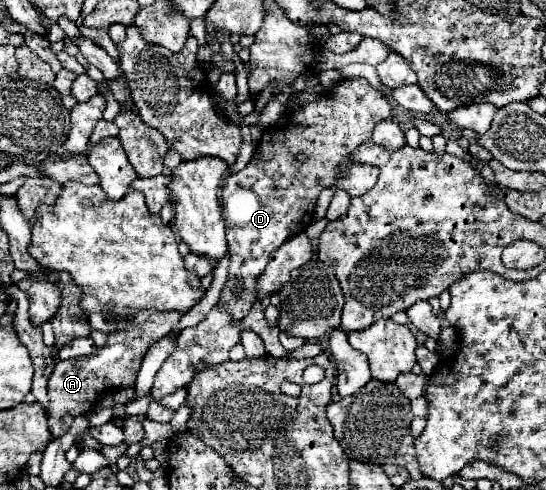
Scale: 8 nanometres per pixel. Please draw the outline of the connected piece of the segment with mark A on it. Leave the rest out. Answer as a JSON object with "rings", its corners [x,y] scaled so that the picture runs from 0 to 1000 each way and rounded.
{"rings":[[[258,633],[247,641],[244,653],[229,657],[229,669],[214,682],[203,682],[196,702],[181,710],[174,722],[156,731],[130,731],[130,735],[108,735],[97,751],[97,763],[86,780],[86,804],[90,804],[90,837],[86,837],[86,861],[97,894],[115,890],[134,853],[145,845],[163,841],[163,816],[174,812],[178,800],[218,792],[218,788],[244,788],[258,735],[273,706],[310,682],[317,665],[332,653],[335,641],[324,641],[324,633],[302,633],[295,641],[291,633]]]}

